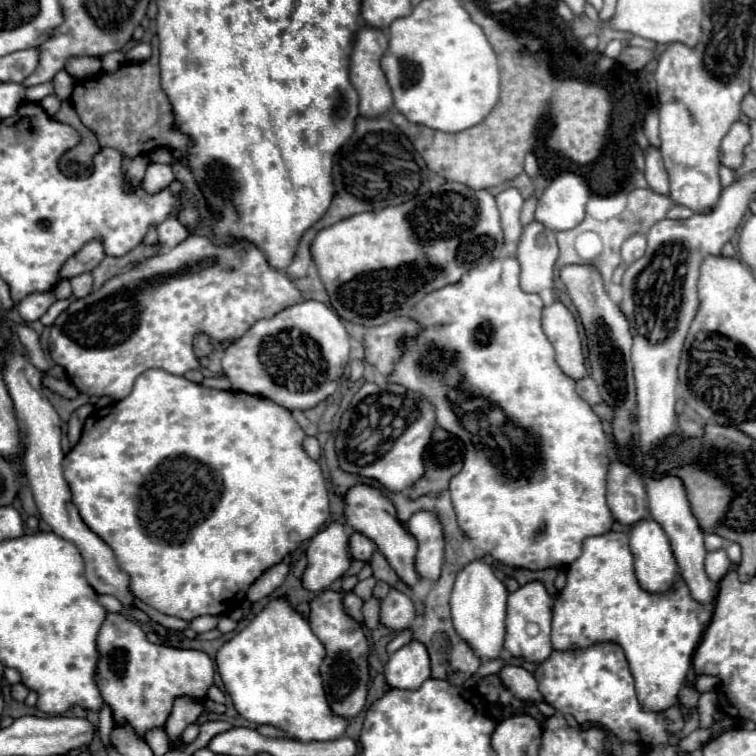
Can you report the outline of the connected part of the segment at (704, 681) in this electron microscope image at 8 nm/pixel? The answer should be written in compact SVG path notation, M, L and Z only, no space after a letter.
M700 675L696 678L694 687L699 693L714 691L718 688L719 679L715 676Z

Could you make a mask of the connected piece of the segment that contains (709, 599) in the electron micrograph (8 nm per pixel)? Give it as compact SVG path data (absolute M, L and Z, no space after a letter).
M646 460L646 492L648 492L650 512L652 512L654 520L664 528L664 532L670 538L674 556L676 556L678 566L680 566L682 580L686 582L692 600L696 600L702 606L710 606L714 602L714 582L706 576L706 570L704 570L704 558L708 552L704 548L704 534L702 534L696 518L690 512L684 484L674 476L654 478L652 468L654 468L654 460Z

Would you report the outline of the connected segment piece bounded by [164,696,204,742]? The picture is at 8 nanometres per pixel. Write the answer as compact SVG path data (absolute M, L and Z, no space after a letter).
M180 696L174 700L174 706L172 706L172 712L166 720L166 734L172 742L176 742L182 734L182 730L196 722L196 718L204 712L204 700L194 700L194 698L188 698L188 696Z

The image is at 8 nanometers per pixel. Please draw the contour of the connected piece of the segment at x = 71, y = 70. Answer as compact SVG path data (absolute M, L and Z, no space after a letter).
M76 56L76 58L70 58L64 66L64 70L68 74L74 74L78 78L90 78L90 76L98 76L98 72L102 70L100 68L102 62L96 60L96 58L88 58L88 56Z

